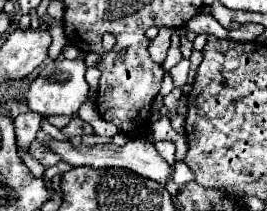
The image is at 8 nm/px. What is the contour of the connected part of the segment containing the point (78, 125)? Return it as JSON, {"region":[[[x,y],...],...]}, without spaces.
{"region":[[[72,117],[70,123],[68,123],[66,127],[62,127],[60,131],[62,131],[66,137],[74,137],[74,135],[86,135],[86,133],[92,133],[92,127],[90,127],[86,121],[82,121],[80,117]]]}

